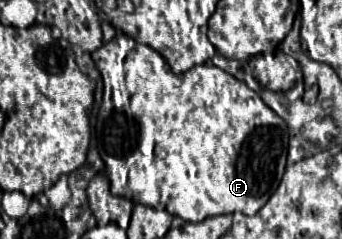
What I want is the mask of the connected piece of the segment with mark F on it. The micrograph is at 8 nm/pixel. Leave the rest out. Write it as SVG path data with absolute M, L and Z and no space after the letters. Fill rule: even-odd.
M124 33L96 49L92 59L104 79L104 101L98 117L108 117L108 121L96 121L98 151L106 163L114 195L162 207L190 223L234 213L236 209L244 215L254 215L264 207L284 175L288 125L256 91L216 65L196 65L182 75L174 75L158 51L136 43Z

